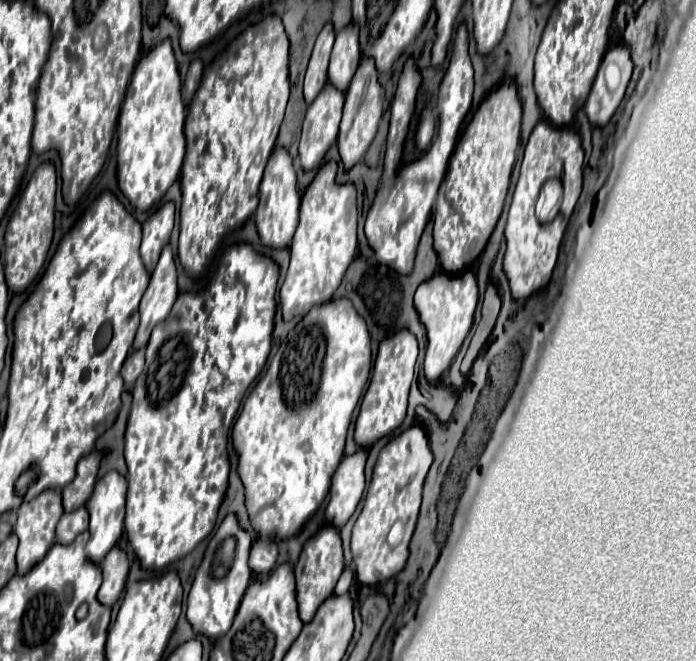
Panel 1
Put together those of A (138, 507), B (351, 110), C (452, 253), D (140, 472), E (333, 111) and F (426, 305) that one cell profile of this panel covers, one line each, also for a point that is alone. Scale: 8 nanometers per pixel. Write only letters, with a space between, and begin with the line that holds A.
A D
B
C
E
F

